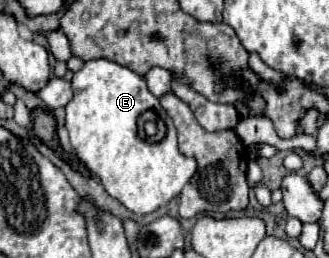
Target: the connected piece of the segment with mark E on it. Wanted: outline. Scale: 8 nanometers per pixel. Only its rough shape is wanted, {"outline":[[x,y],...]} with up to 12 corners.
{"outline":[[74,73],[78,159],[132,213],[180,195],[196,159],[144,75]]}

